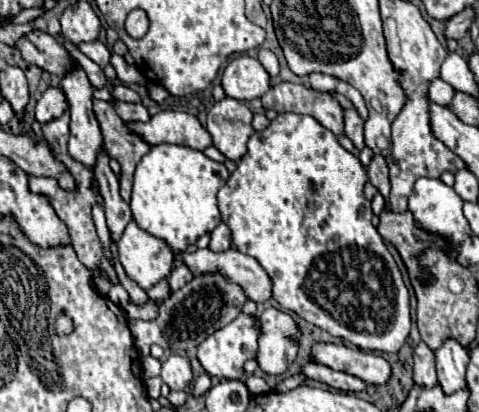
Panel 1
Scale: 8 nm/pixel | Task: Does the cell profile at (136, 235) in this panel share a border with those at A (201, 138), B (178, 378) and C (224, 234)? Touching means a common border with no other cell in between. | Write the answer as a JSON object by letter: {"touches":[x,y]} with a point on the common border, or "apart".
{"A":"apart","B":"apart","C":"apart"}

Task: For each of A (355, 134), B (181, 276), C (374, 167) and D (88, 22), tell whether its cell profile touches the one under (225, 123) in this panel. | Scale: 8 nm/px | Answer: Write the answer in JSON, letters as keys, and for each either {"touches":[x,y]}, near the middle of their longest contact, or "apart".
{"A":"apart","B":"apart","C":"apart","D":"apart"}

